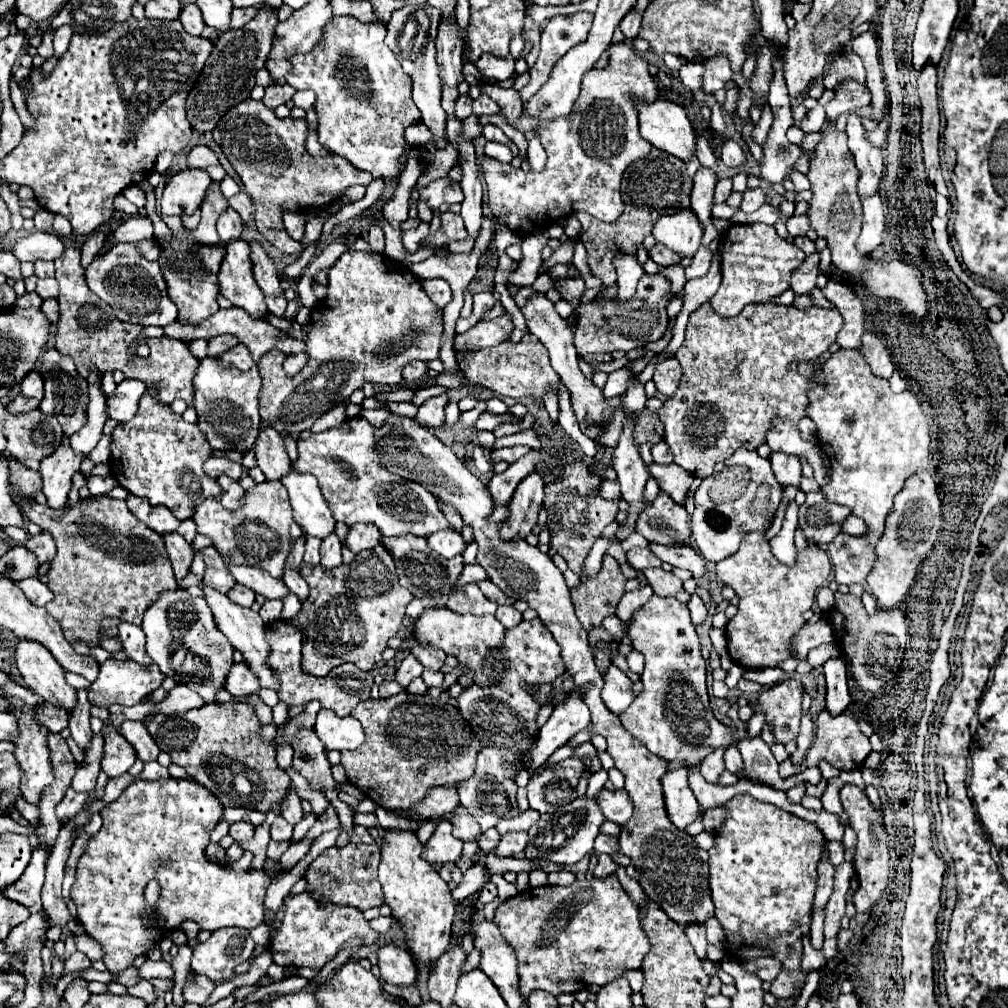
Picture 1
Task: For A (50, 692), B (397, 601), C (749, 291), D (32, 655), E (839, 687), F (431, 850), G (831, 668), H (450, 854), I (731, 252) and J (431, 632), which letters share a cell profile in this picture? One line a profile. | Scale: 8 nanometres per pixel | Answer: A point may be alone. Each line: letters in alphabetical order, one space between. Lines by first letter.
A D
B
C I
E G
F H
J

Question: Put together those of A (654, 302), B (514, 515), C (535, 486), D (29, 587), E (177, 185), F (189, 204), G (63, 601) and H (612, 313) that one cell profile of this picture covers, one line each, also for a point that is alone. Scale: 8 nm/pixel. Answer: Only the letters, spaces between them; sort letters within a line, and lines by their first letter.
A H
B C
D
E F
G

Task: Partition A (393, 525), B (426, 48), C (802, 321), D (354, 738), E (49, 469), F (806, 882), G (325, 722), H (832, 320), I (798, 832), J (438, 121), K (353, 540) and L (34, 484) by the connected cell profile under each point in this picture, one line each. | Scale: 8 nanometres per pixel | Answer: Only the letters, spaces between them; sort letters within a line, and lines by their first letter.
A
B J
C H
D G
E
F I
K
L

